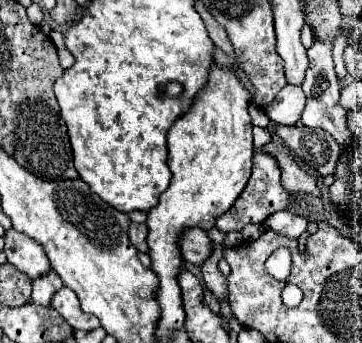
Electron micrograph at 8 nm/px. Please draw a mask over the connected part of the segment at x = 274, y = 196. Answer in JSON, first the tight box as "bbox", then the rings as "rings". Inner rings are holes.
{"bbox":[217,151,291,233],"rings":[[[257,151],[253,157],[253,173],[249,177],[247,187],[243,189],[241,197],[233,203],[233,209],[229,209],[229,213],[223,213],[221,219],[217,219],[217,229],[225,233],[241,231],[249,223],[263,223],[271,213],[279,209],[287,209],[289,205],[291,205],[291,193],[287,193],[281,187],[281,171],[277,161],[271,155]]]}

